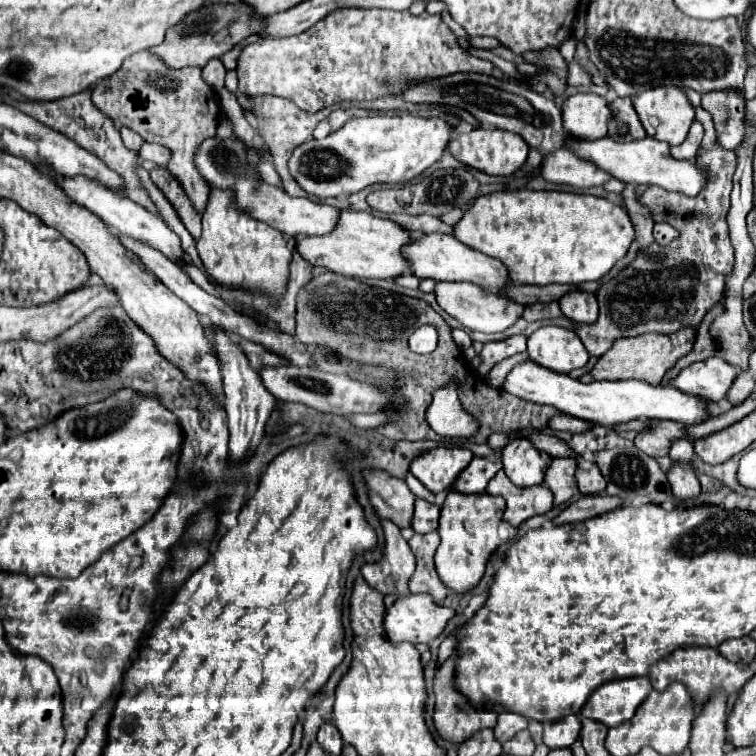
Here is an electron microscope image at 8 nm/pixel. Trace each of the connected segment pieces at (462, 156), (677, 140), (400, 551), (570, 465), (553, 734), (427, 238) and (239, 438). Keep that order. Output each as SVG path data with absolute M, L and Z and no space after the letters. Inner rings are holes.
M481 127L473 129L471 133L453 137L449 141L447 149L461 163L465 163L469 167L475 167L475 169L479 169L479 171L483 171L487 175L501 175L501 177L509 177L515 171L519 171L523 167L523 163L527 161L527 153L529 153L529 147L521 139L521 135L509 133L509 131L501 131L501 129L489 131L489 129L481 129Z
M657 87L633 97L633 107L649 137L669 145L681 145L687 139L695 119L687 95L677 87Z
M383 521L385 529L385 557L379 563L363 565L361 573L369 587L379 591L381 595L395 595L395 597L407 597L409 591L409 579L415 573L415 555L409 547L409 543L401 537L401 531L397 525Z
M553 459L547 475L545 485L555 495L555 505L561 505L569 499L579 497L577 481L575 481L575 461L573 459Z
M567 715L565 719L553 723L543 723L543 743L549 749L571 747L579 737L579 729L581 729L581 721L577 715Z
M431 233L415 239L411 245L405 247L405 255L409 255L411 261L411 273L419 279L435 279L435 281L453 281L453 283L475 283L483 289L489 291L501 291L505 285L509 285L509 271L507 267L499 261L493 259L481 251L475 251L455 239L455 235L441 235L441 233Z
M221 331L217 333L217 355L221 361L221 373L223 373L223 393L225 393L225 411L227 411L227 423L231 431L231 441L229 441L229 453L233 459L243 457L245 453L251 453L263 433L267 419L273 411L275 397L265 389L261 377L249 367L249 361L245 359L243 351L233 345Z

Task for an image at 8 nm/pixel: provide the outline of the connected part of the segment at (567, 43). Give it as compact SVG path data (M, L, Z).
M571 36L569 39L565 40L560 48L560 53L563 57L565 57L565 61L569 64L571 59L574 59L576 52L576 42L575 38Z

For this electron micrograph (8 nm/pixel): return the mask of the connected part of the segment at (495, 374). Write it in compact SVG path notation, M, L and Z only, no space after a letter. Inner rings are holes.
M521 353L521 355L515 355L515 357L509 357L509 359L505 359L505 361L501 361L501 363L497 363L491 371L489 371L489 375L487 375L487 379L489 379L489 383L493 383L493 385L503 385L505 383L505 377L507 377L507 373L515 367L515 365L519 365L519 363L525 363L529 357L527 357L527 353Z

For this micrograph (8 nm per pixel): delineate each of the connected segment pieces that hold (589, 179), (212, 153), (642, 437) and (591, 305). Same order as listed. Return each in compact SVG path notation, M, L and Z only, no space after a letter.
M563 147L563 149L555 151L553 155L543 157L541 177L545 181L571 185L577 189L605 185L611 179L611 175L607 171L601 171L595 163L589 163L589 161L577 157L569 147Z
M205 139L197 151L197 169L205 175L205 181L215 187L233 187L239 209L245 209L259 221L265 221L269 227L289 235L327 235L339 223L339 209L323 203L315 203L311 199L289 197L283 189L271 187L265 181L257 181L253 177L251 167L245 159L245 145L237 139Z
M649 421L651 429L647 433L637 433L635 445L643 453L657 457L657 455L667 455L669 443L677 437L685 437L685 425L679 423L661 423L661 421Z
M585 291L567 293L559 299L559 305L563 315L575 323L593 323L599 317L597 297L593 293L585 293Z

